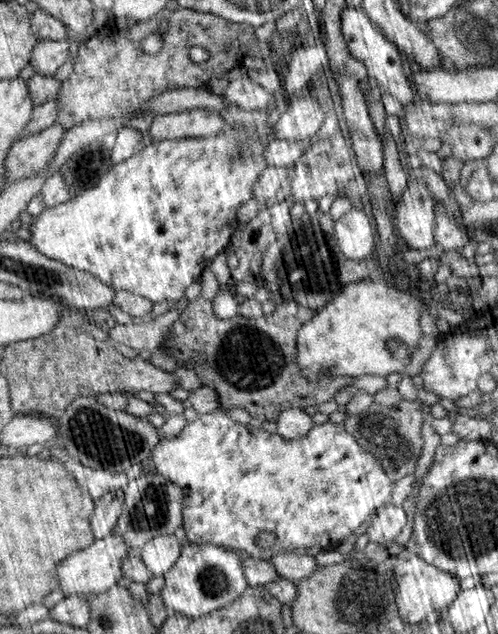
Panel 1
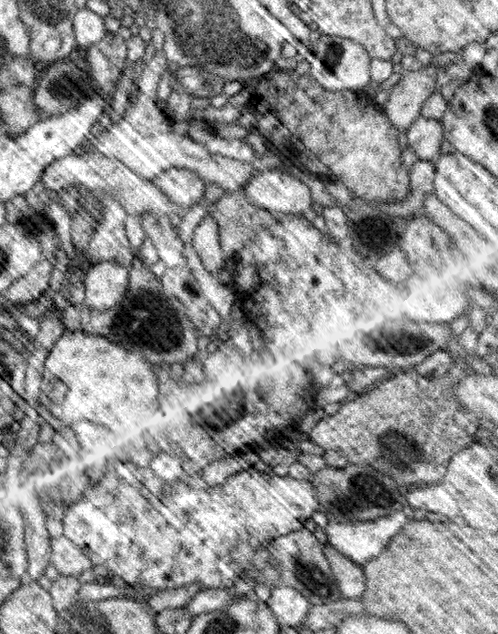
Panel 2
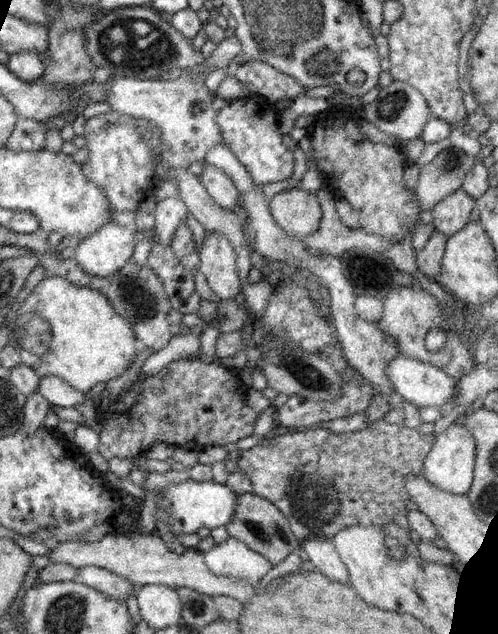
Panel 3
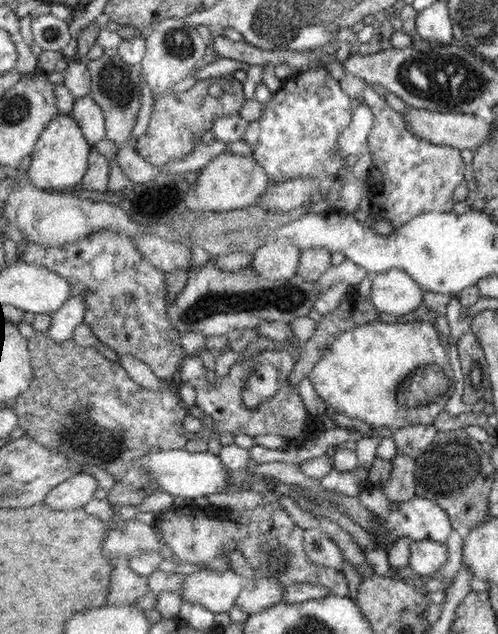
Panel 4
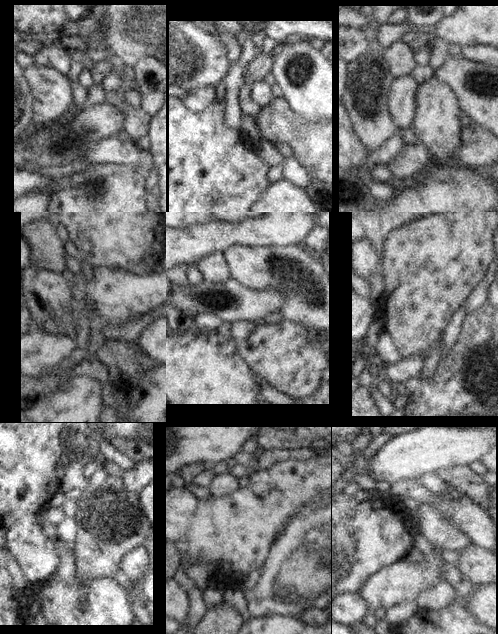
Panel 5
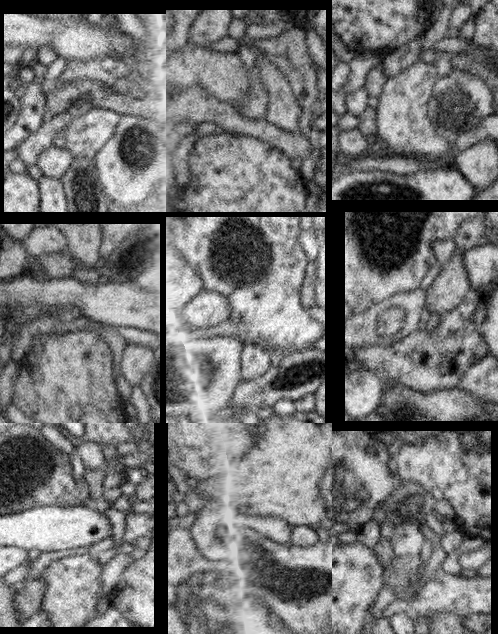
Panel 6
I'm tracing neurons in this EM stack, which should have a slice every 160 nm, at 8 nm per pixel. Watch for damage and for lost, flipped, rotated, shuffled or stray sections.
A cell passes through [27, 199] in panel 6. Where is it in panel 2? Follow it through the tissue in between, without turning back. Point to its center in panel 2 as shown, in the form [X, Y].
[468, 189]

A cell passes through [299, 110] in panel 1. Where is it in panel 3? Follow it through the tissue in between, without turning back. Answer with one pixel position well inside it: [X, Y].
[218, 186]

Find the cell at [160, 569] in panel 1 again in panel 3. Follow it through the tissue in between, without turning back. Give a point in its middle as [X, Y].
[159, 606]

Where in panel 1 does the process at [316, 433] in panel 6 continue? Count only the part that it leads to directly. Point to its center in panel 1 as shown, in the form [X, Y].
[370, 328]

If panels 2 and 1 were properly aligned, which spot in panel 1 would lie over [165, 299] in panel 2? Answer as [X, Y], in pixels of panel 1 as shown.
[285, 248]

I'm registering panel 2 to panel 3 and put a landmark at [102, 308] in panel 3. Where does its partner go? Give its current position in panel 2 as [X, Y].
[130, 352]

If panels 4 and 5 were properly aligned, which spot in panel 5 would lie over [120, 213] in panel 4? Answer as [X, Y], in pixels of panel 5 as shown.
[390, 202]

